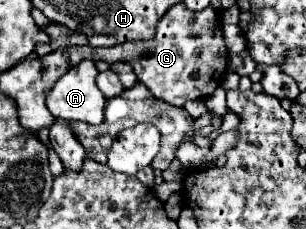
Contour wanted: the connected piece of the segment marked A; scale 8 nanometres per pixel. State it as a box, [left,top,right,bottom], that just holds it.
[47,60,105,124]

